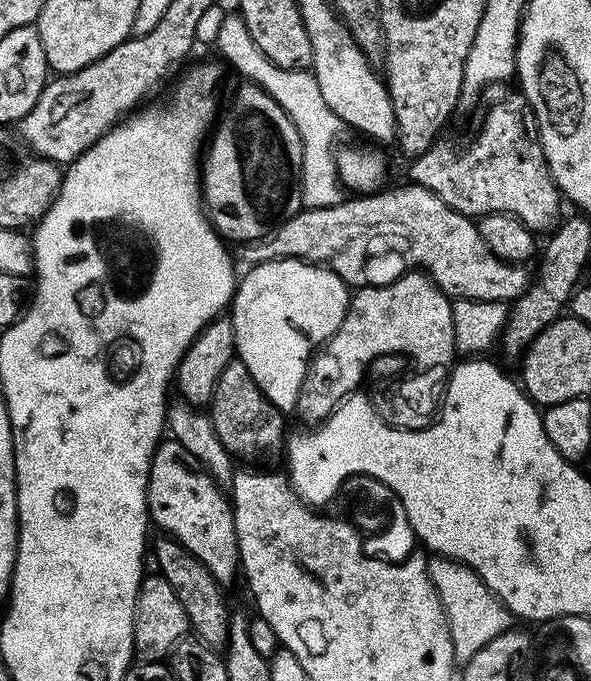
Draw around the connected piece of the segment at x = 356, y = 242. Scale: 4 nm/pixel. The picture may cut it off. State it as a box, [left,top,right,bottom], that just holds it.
[240,182,530,304]

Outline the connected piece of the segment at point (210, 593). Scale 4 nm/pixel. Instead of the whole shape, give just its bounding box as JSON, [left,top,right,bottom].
[150,534,230,649]

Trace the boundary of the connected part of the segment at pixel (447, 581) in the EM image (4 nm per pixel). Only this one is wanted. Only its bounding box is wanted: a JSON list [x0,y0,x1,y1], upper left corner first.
[428,555,513,661]

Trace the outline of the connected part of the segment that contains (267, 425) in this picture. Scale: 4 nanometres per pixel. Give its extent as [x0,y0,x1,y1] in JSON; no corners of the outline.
[210,358,286,466]

